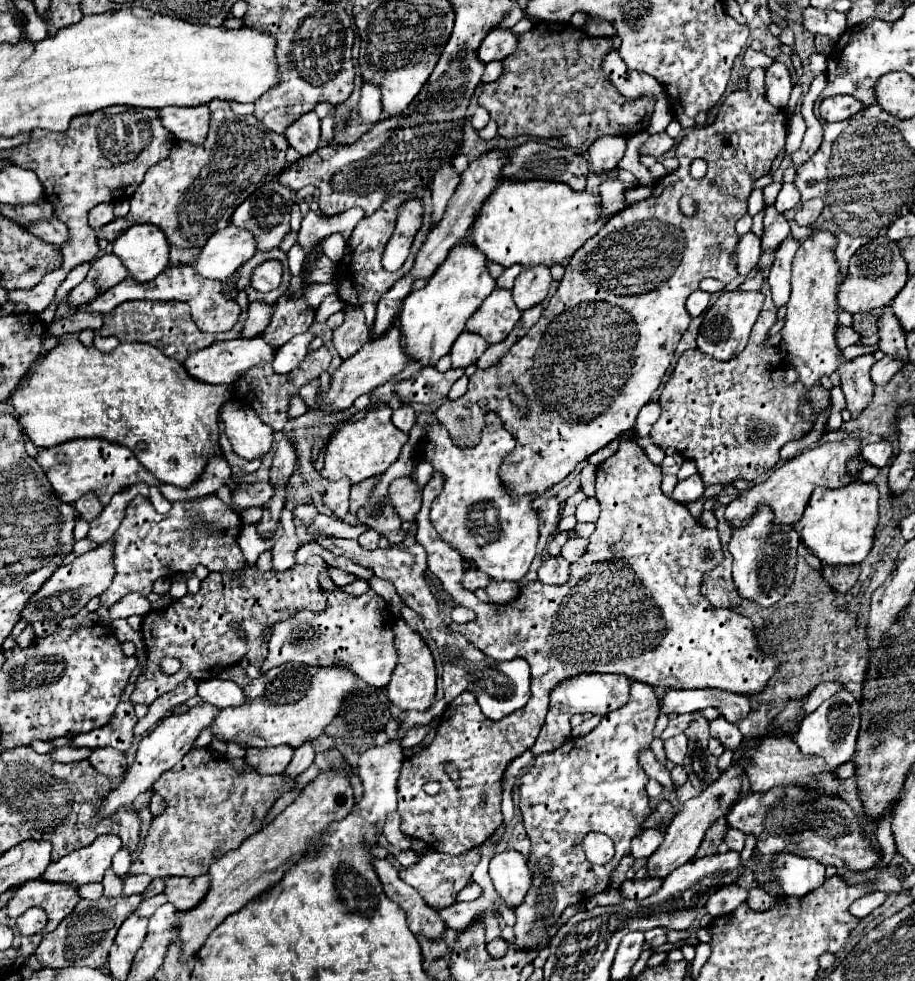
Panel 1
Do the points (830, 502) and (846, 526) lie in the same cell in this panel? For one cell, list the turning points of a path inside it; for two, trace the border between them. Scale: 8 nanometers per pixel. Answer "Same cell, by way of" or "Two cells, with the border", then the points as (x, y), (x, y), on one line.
Same cell, by way of (832, 508)

